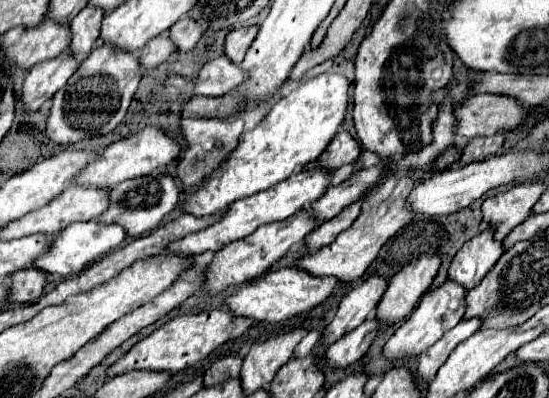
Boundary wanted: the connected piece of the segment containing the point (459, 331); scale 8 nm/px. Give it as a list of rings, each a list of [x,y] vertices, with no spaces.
[[[463,320],[455,328],[445,332],[441,340],[437,340],[423,356],[419,356],[419,364],[415,370],[417,380],[421,380],[421,382],[433,380],[437,374],[437,368],[449,358],[449,354],[455,350],[455,346],[461,344],[463,340],[467,340],[471,334],[475,334],[479,330],[479,326],[481,326],[481,320]]]

